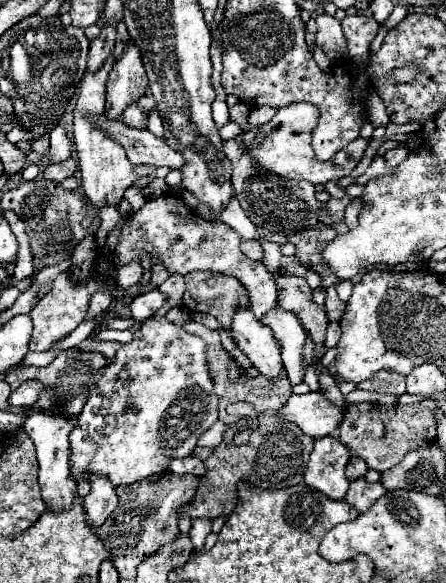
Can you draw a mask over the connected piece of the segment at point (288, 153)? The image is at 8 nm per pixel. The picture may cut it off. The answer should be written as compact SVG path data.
M295 102L295 104L279 108L277 114L267 124L251 126L249 130L241 132L239 142L261 168L281 178L307 180L311 184L325 184L331 180L339 180L347 176L359 164L367 148L367 142L363 138L357 138L355 144L347 146L345 150L339 150L335 158L327 162L319 162L311 150L311 130L315 128L315 118L319 118L319 112L315 110L315 106L309 106L307 102Z

